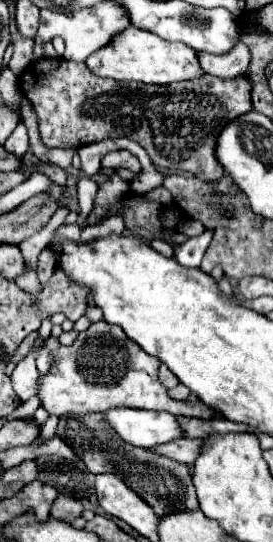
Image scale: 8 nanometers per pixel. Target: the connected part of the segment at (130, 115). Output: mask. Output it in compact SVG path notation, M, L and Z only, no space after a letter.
M47 60L29 64L19 76L23 94L31 100L37 116L41 138L47 146L71 148L83 146L91 142L99 142L105 138L131 138L139 142L151 162L159 168L179 168L185 172L193 172L201 180L217 180L225 172L221 162L217 162L217 134L241 114L253 110L251 106L251 80L247 74L239 74L235 78L221 80L213 74L201 74L193 80L173 82L173 84L141 84L141 82L119 82L111 78L99 78L89 72L83 62L65 62L65 60Z

